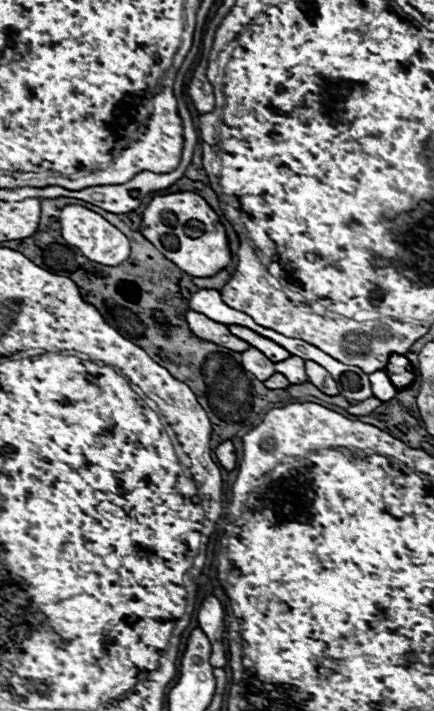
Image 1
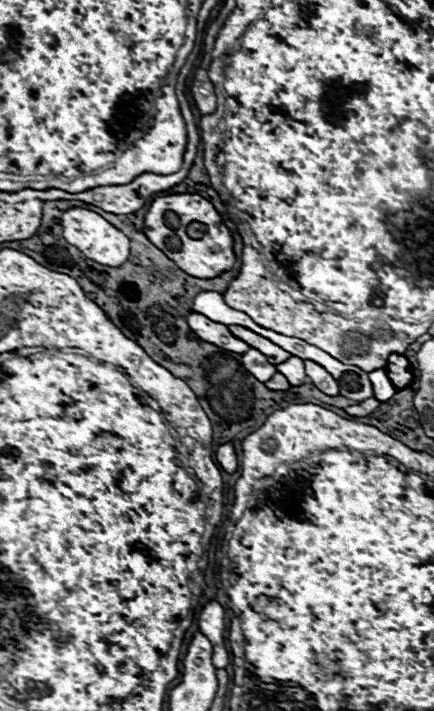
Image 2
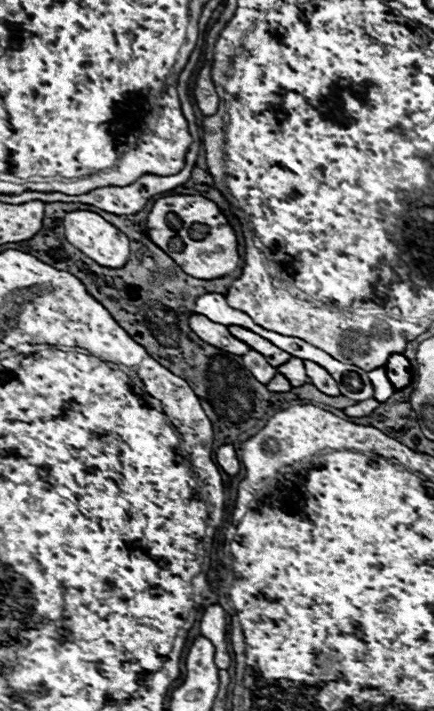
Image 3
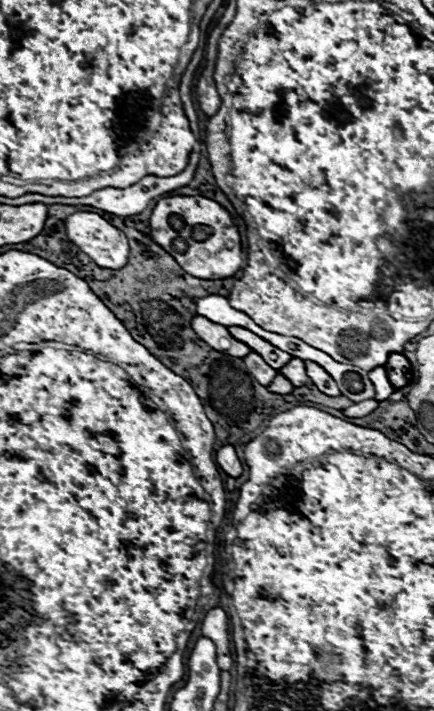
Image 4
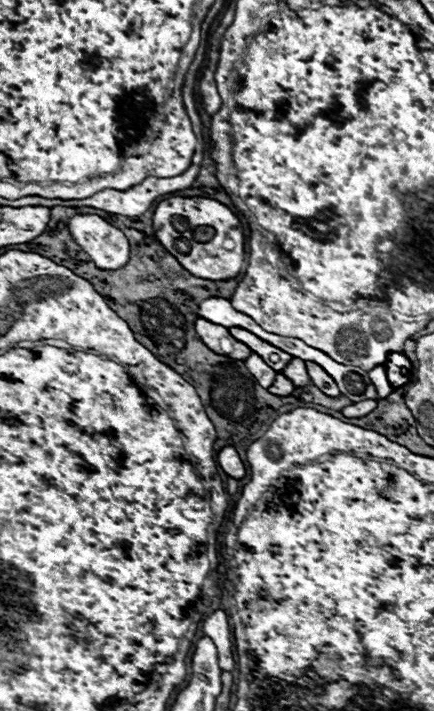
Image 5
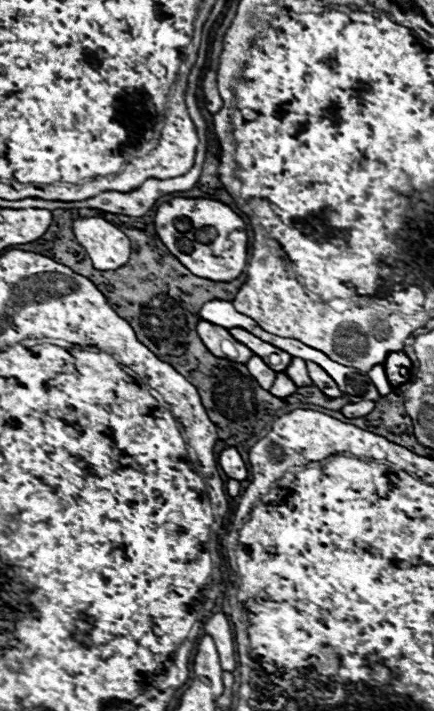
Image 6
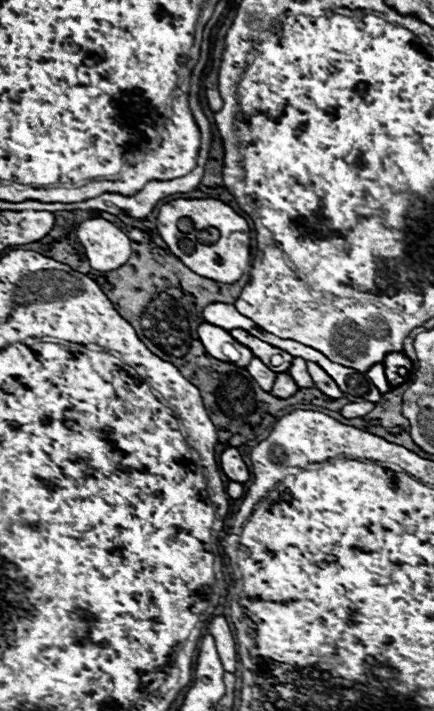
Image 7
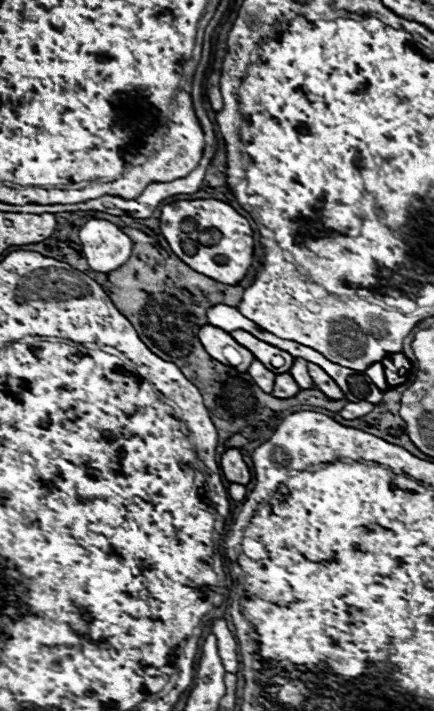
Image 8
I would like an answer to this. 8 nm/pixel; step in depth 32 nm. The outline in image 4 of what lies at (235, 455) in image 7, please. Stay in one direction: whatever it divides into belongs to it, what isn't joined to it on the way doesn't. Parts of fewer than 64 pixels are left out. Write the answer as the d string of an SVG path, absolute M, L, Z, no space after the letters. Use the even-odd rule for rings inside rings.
M222 446L218 452L216 452L216 462L218 466L232 478L238 478L242 474L242 462L240 458L236 456L236 450L234 446Z

